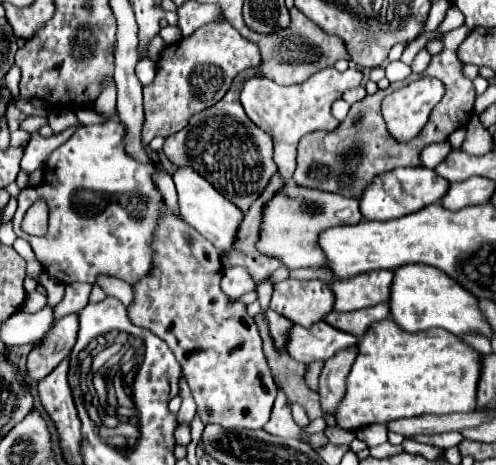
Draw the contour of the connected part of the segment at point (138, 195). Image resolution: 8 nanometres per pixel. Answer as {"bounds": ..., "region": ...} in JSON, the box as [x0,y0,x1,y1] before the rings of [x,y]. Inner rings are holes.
{"bounds":[12,119,160,285],"region":[[[108,119],[102,125],[80,127],[66,143],[62,143],[58,149],[52,151],[44,167],[42,183],[38,187],[26,187],[18,195],[18,209],[12,219],[14,233],[18,237],[26,237],[26,241],[32,245],[36,259],[42,263],[44,271],[48,271],[64,285],[74,281],[84,281],[94,285],[98,273],[114,275],[126,283],[134,283],[142,275],[146,275],[152,267],[150,239],[154,233],[154,223],[158,219],[158,195],[160,195],[154,183],[154,173],[156,173],[154,165],[142,167],[140,163],[134,163],[134,159],[126,157],[122,147],[122,123],[118,119]],[[38,199],[44,199],[50,207],[50,225],[44,237],[26,235],[20,229],[20,221],[26,209]]]}

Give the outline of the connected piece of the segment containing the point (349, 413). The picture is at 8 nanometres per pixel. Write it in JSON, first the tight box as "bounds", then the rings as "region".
{"bounds":[334,319,480,431],"region":[[[384,319],[384,321],[378,321],[378,323],[372,323],[370,329],[368,329],[368,335],[362,337],[362,347],[360,347],[360,353],[358,353],[358,359],[354,361],[350,373],[348,373],[348,379],[346,379],[346,393],[342,397],[342,401],[338,403],[336,411],[334,411],[334,417],[336,417],[336,423],[342,427],[342,429],[350,429],[350,431],[356,431],[360,427],[366,427],[366,425],[372,425],[372,423],[388,423],[392,419],[400,419],[400,417],[418,417],[418,415],[426,415],[426,413],[432,413],[432,415],[452,415],[452,413],[459,413],[459,407],[462,407],[462,413],[470,413],[476,409],[476,385],[478,385],[478,375],[480,375],[480,355],[468,347],[466,343],[460,341],[460,337],[456,335],[450,335],[448,331],[442,331],[442,329],[428,329],[428,331],[422,331],[422,333],[406,333],[402,331],[392,319]]]}

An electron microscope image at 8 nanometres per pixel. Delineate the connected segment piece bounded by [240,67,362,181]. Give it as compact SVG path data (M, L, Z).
M328 67L324 71L314 73L310 79L298 85L278 85L266 77L252 77L252 81L244 83L240 101L244 105L246 115L258 125L262 131L266 131L274 141L274 161L278 165L278 173L290 181L292 173L296 169L296 145L298 141L312 131L334 131L338 127L338 121L330 113L332 101L340 99L342 93L350 87L358 87L362 81L362 73L356 69L338 71L334 67Z

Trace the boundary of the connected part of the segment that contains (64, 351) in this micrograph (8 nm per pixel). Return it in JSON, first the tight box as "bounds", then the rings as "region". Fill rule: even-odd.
{"bounds":[28,315,78,381],"region":[[[68,315],[60,319],[48,333],[46,343],[42,347],[28,353],[28,377],[34,381],[42,381],[46,375],[54,371],[72,351],[78,337],[78,315]]]}

